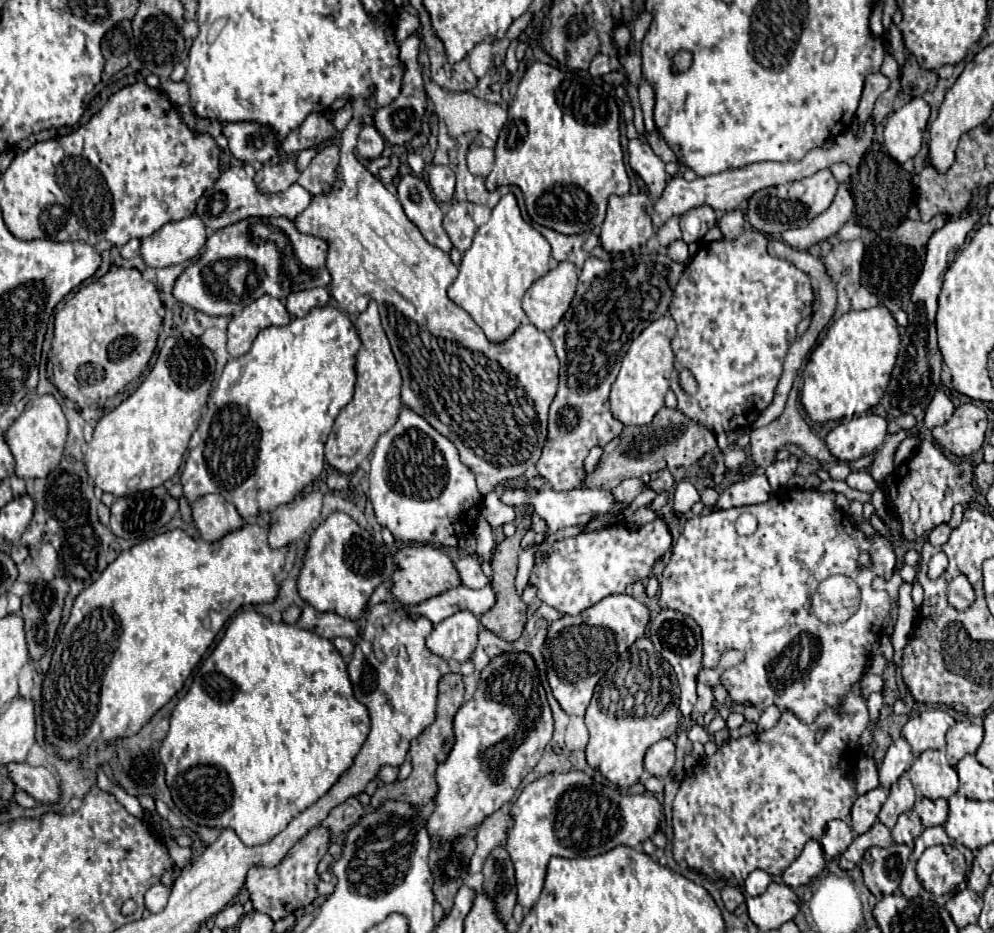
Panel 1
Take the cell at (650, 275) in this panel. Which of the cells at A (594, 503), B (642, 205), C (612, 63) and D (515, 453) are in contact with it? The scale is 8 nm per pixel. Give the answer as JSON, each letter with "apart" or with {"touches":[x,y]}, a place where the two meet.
{"A":{"touches":[563,490]},"B":{"touches":[623,253]},"C":"apart","D":{"touches":[558,368]}}

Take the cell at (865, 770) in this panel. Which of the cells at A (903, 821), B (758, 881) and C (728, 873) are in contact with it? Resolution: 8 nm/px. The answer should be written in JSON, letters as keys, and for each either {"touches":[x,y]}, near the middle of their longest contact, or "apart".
{"A":"apart","B":"apart","C":{"touches":[854,775]}}

